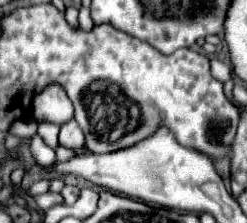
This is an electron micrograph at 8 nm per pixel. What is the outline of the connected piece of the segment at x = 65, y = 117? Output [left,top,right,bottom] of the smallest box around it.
[32,84,72,126]

